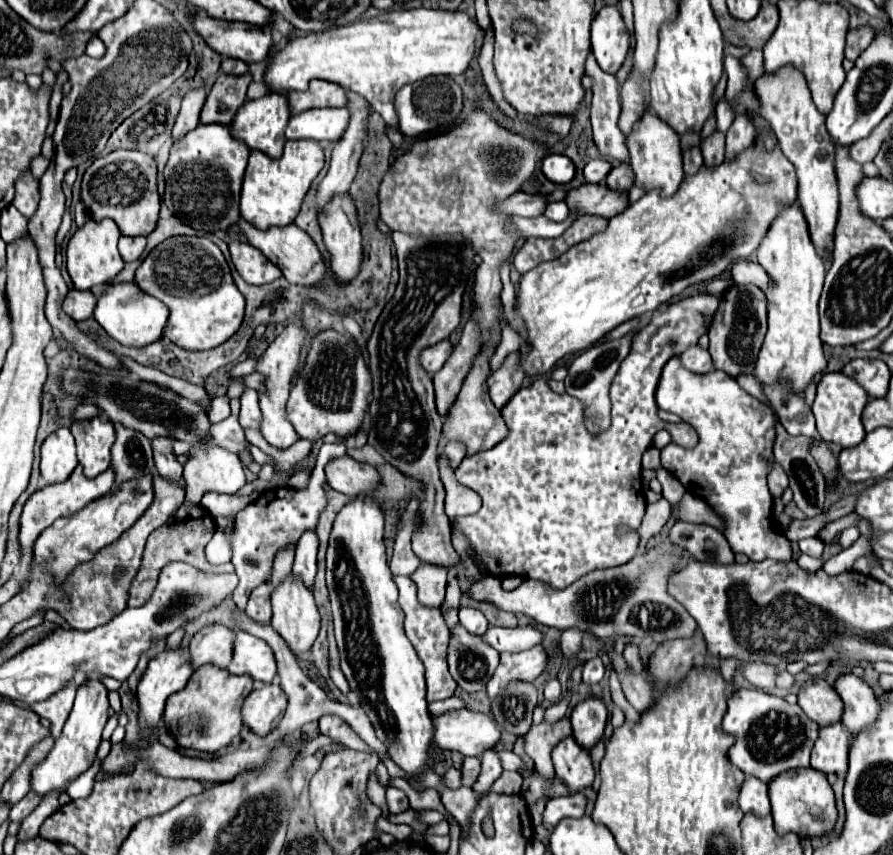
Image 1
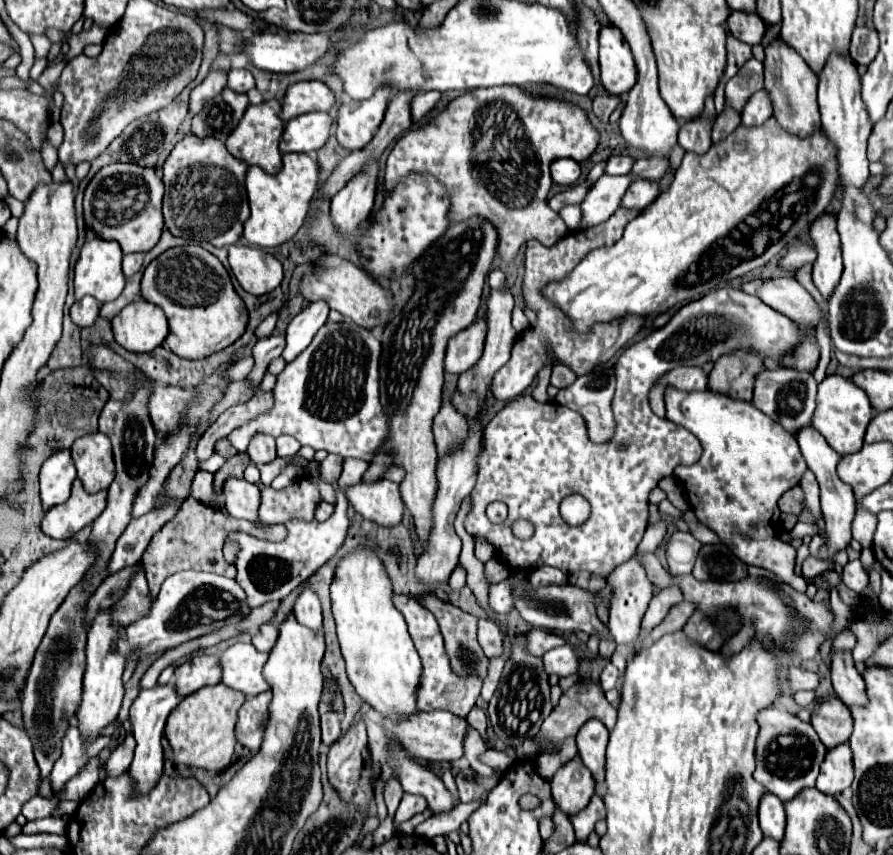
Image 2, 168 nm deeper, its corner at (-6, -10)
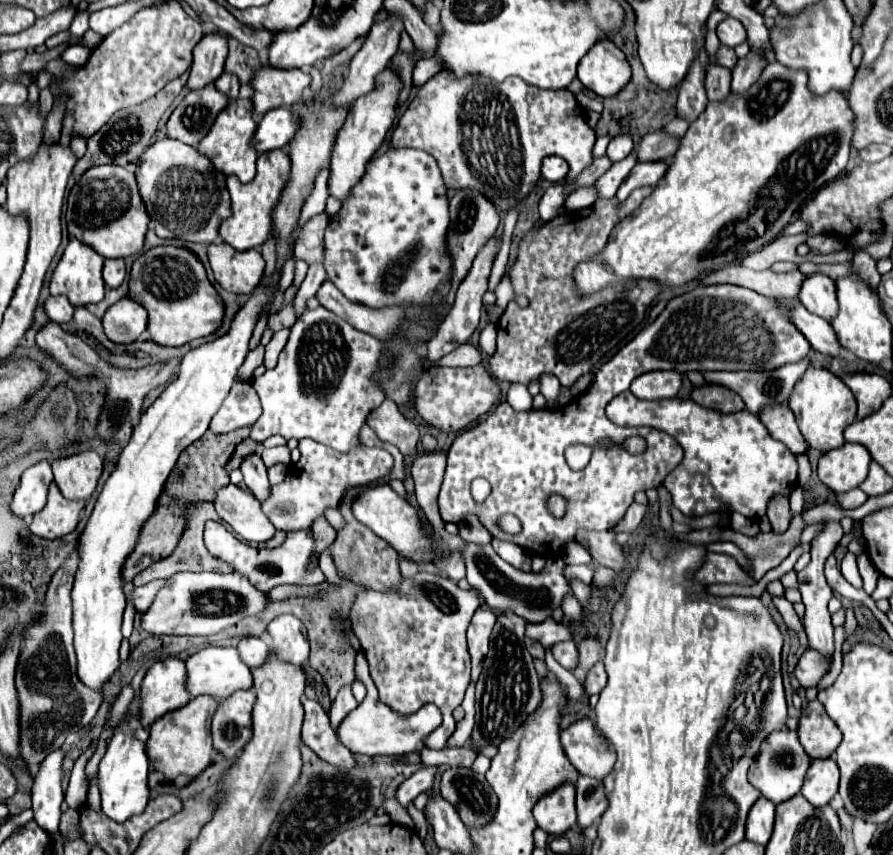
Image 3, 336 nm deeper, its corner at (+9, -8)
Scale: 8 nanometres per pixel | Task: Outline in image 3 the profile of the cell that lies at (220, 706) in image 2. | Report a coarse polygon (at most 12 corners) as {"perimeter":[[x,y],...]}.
{"perimeter":[[209,695],[159,717],[145,753],[169,781],[211,763]]}

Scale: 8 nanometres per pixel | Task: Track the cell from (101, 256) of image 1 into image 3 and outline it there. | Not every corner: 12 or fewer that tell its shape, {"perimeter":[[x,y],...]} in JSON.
{"perimeter":[[71,239],[51,275],[51,295],[99,303],[103,257]]}

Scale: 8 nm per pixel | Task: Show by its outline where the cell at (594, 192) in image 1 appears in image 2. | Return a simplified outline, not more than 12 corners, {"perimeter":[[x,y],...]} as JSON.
{"perimeter":[[656,181],[630,183],[620,207],[642,211],[658,197]]}

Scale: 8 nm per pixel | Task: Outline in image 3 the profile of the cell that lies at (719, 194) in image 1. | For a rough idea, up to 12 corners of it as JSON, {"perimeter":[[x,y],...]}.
{"perimeter":[[769,61],[575,269],[681,287],[847,165],[847,95]]}

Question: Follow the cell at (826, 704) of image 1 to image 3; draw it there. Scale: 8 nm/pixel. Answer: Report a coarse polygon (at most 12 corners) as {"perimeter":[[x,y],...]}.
{"perimeter":[[817,699],[803,711],[797,733],[811,759],[831,757],[841,731]]}

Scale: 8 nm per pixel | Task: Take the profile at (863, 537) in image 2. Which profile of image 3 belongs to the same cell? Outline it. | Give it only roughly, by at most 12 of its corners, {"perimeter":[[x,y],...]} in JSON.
{"perimeter":[[859,443],[821,455],[819,479],[835,493],[865,481],[871,455]]}

